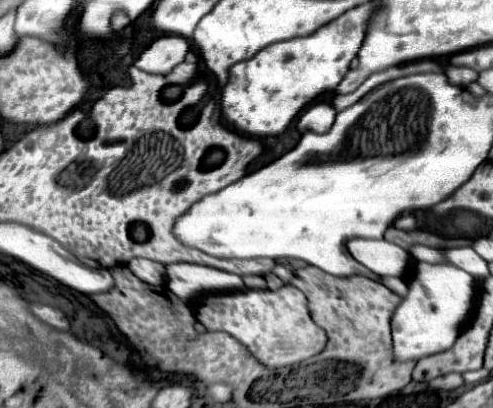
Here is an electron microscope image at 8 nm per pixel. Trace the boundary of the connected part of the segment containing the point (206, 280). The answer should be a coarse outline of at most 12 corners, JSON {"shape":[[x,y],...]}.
{"shape":[[172,263],[168,285],[184,303],[198,293],[244,287],[214,267]]}

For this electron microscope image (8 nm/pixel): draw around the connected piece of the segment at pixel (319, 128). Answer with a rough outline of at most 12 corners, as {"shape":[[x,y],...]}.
{"shape":[[310,105],[298,131],[326,133],[336,117],[332,105]]}

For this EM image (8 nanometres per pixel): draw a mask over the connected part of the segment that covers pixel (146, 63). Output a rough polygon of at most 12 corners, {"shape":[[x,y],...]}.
{"shape":[[164,35],[134,61],[148,73],[168,73],[184,61],[186,39]]}

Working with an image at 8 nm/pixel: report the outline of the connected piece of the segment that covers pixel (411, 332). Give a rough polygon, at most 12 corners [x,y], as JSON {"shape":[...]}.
{"shape":[[418,263],[412,291],[438,295],[432,319],[392,317],[392,359],[418,361],[460,335],[474,279]]}

